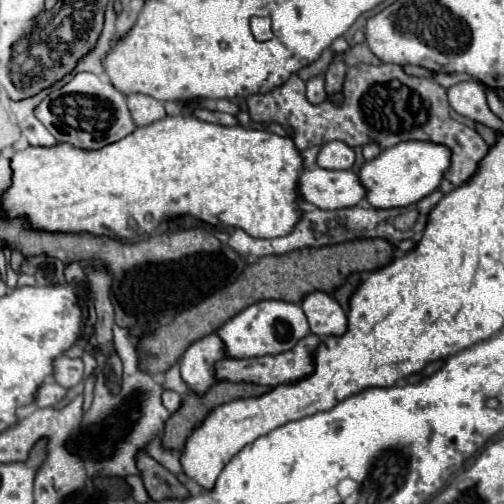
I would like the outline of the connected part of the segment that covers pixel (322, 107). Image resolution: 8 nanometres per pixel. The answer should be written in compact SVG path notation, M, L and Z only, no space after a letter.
M359 63L355 67L349 67L341 95L341 105L331 103L331 99L313 105L305 97L305 81L301 81L297 75L291 75L287 83L265 95L249 95L247 111L257 123L275 121L291 127L295 133L295 145L301 151L313 145L325 145L335 139L345 141L351 147L377 143L381 149L389 149L399 141L409 139L443 143L453 151L451 167L445 173L445 179L449 179L455 187L467 183L475 175L477 165L489 151L489 145L475 129L469 129L467 125L449 117L445 89L431 77L407 75L399 65Z

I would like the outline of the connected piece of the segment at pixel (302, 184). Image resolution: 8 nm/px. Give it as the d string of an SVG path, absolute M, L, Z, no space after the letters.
M307 169L299 177L299 195L319 209L345 209L359 205L367 189L353 171Z

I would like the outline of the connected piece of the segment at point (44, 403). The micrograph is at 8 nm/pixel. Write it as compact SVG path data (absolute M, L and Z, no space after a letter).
M47 381L43 383L41 391L37 391L37 405L39 407L53 407L55 403L59 403L63 397L67 395L67 389L61 387L55 381Z

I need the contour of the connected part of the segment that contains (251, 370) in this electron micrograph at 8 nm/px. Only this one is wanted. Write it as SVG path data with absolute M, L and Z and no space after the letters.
M311 333L305 339L301 339L301 343L297 343L297 347L293 347L281 355L263 355L263 357L255 357L255 359L223 359L221 363L217 363L217 377L221 381L249 381L249 383L259 383L259 385L269 385L269 387L299 383L301 379L309 377L315 371L313 353L319 347L319 343L321 343L321 339Z

